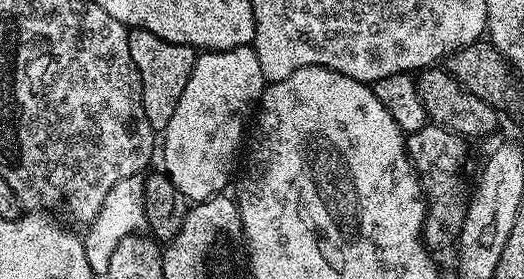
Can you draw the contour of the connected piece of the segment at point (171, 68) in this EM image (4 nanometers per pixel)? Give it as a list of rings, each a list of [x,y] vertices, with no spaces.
[[[142,27],[130,30],[129,44],[131,61],[135,61],[135,69],[139,69],[141,78],[143,113],[147,113],[147,121],[151,121],[154,132],[164,132],[167,121],[171,121],[175,113],[175,105],[179,105],[179,97],[185,95],[187,81],[191,79],[191,69],[195,65],[198,52],[187,45],[155,37],[155,33]]]

